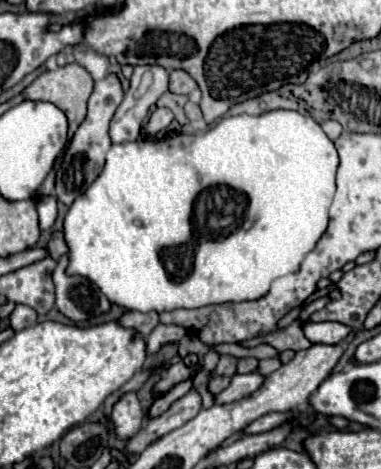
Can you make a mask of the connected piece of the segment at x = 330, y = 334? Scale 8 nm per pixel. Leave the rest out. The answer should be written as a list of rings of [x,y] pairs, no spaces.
[[[306,322],[304,334],[312,344],[340,344],[352,332],[350,326],[340,322]]]

